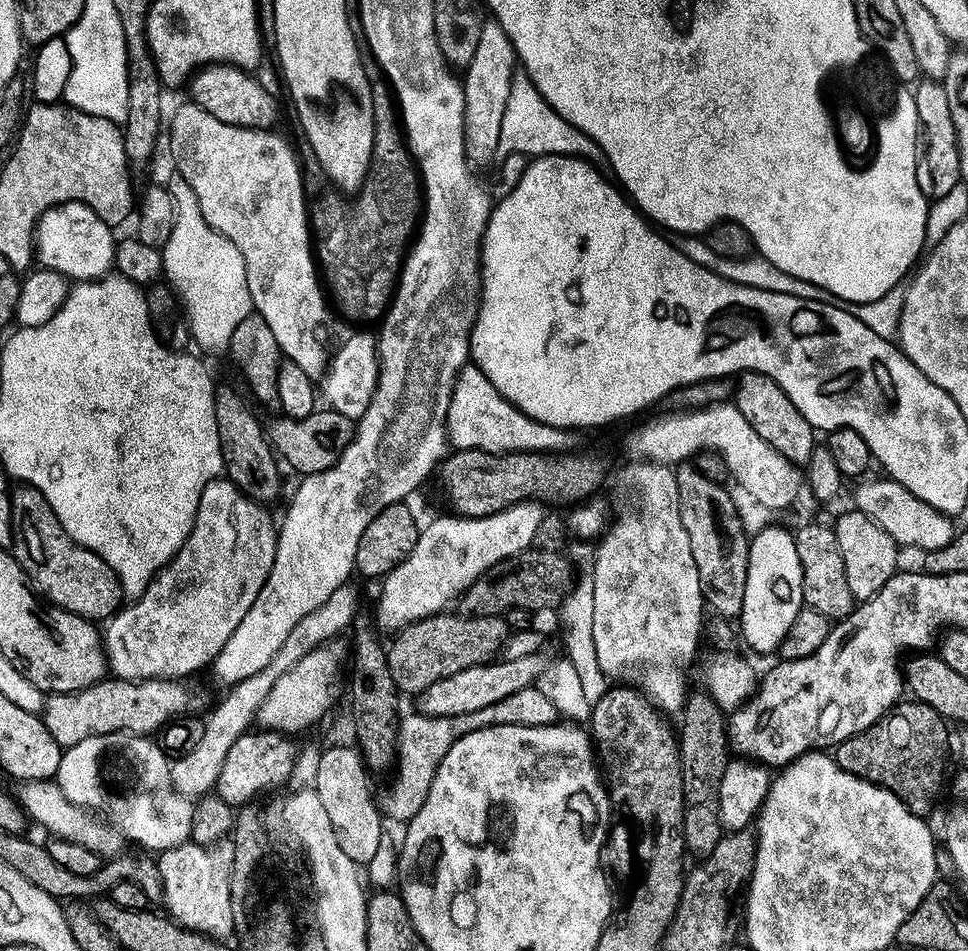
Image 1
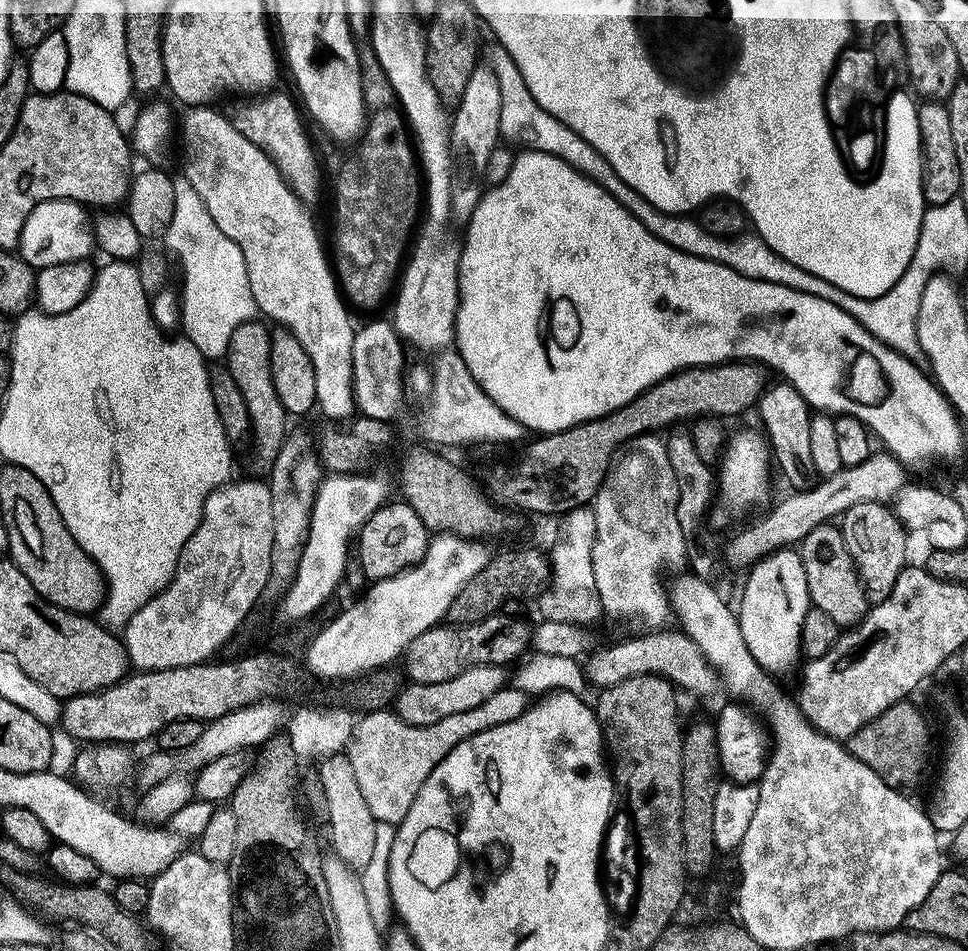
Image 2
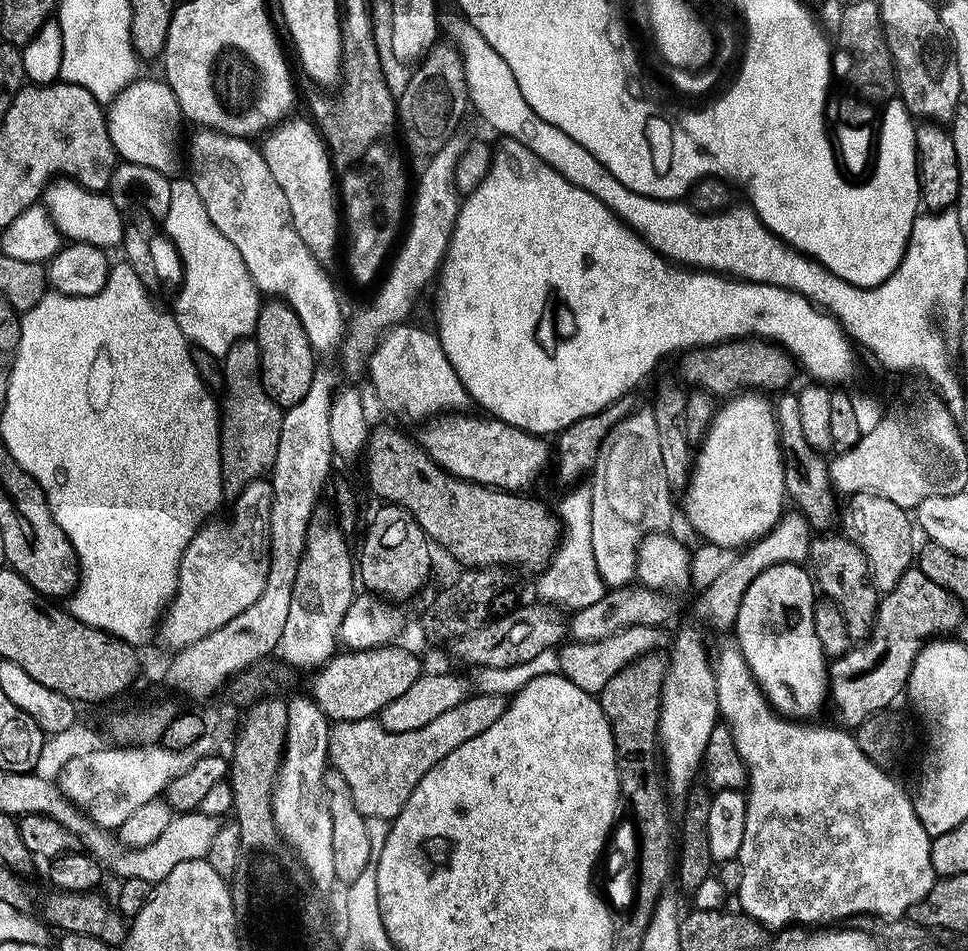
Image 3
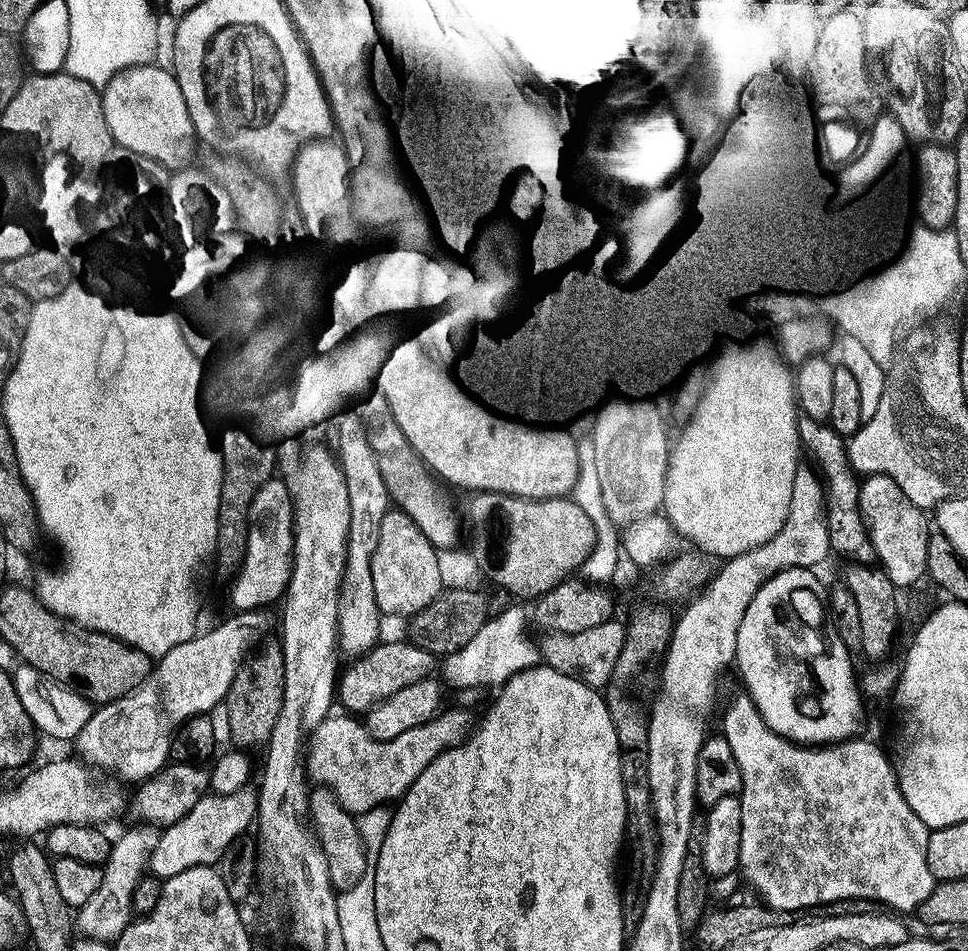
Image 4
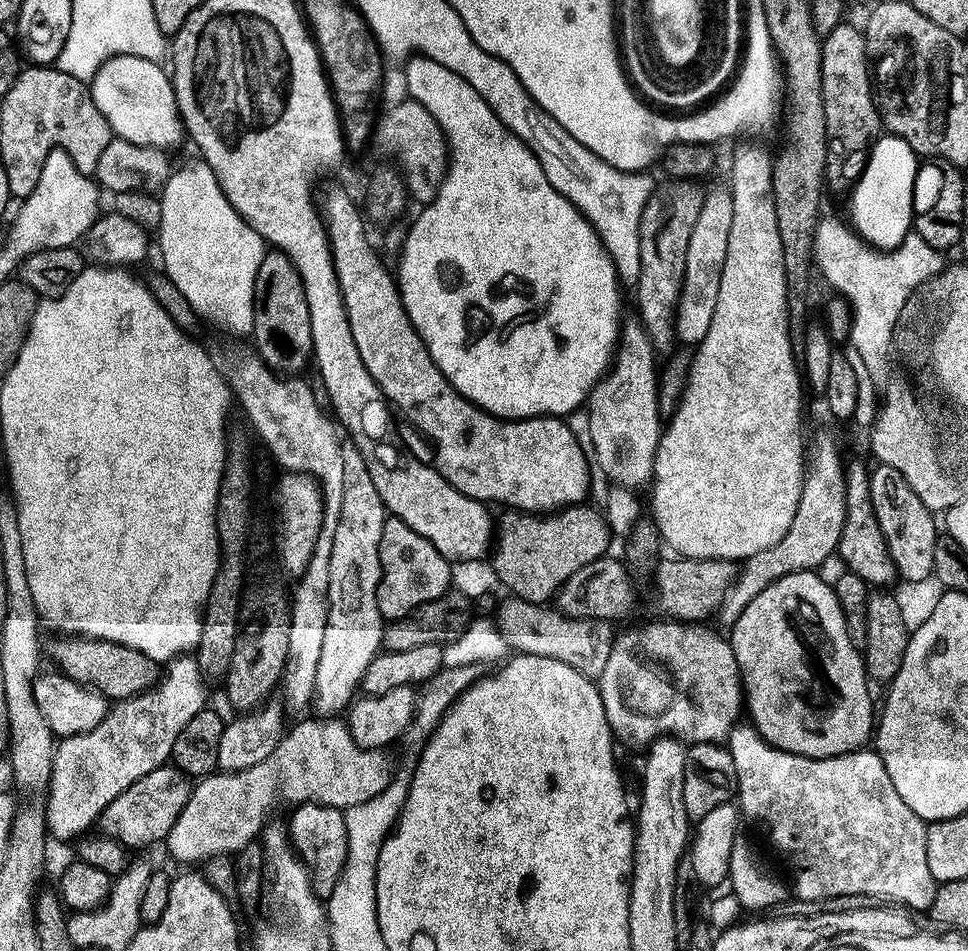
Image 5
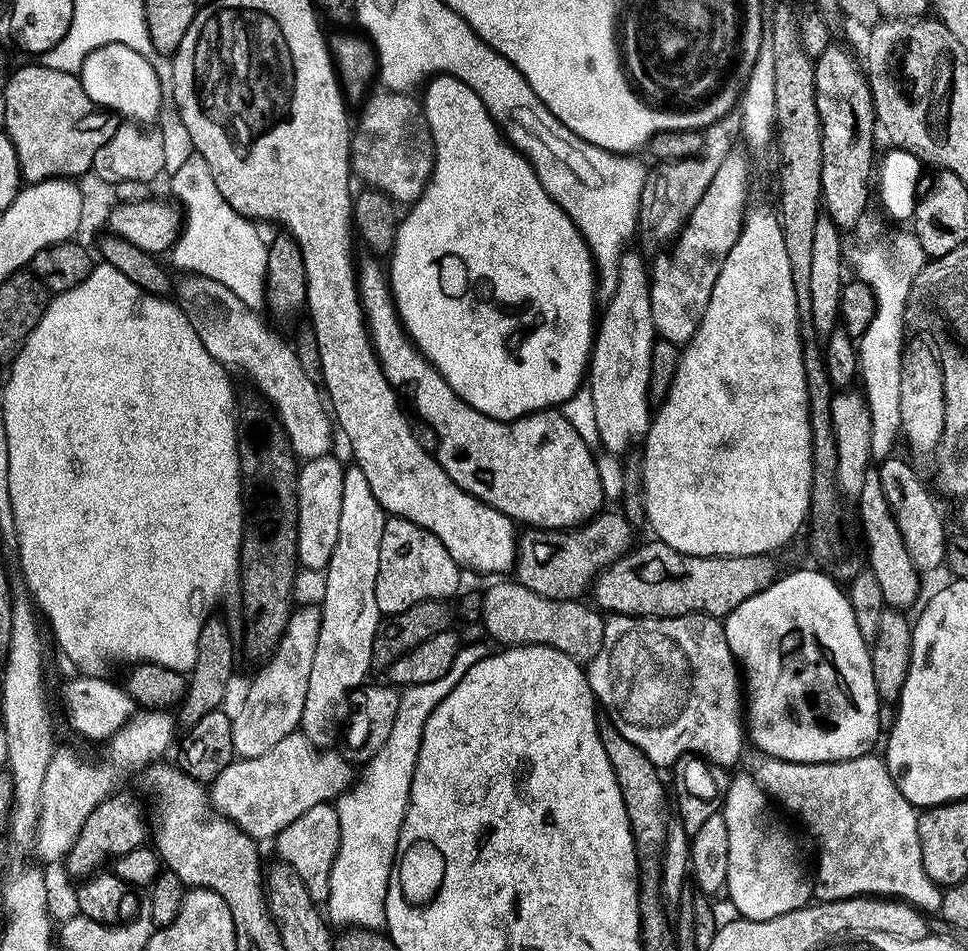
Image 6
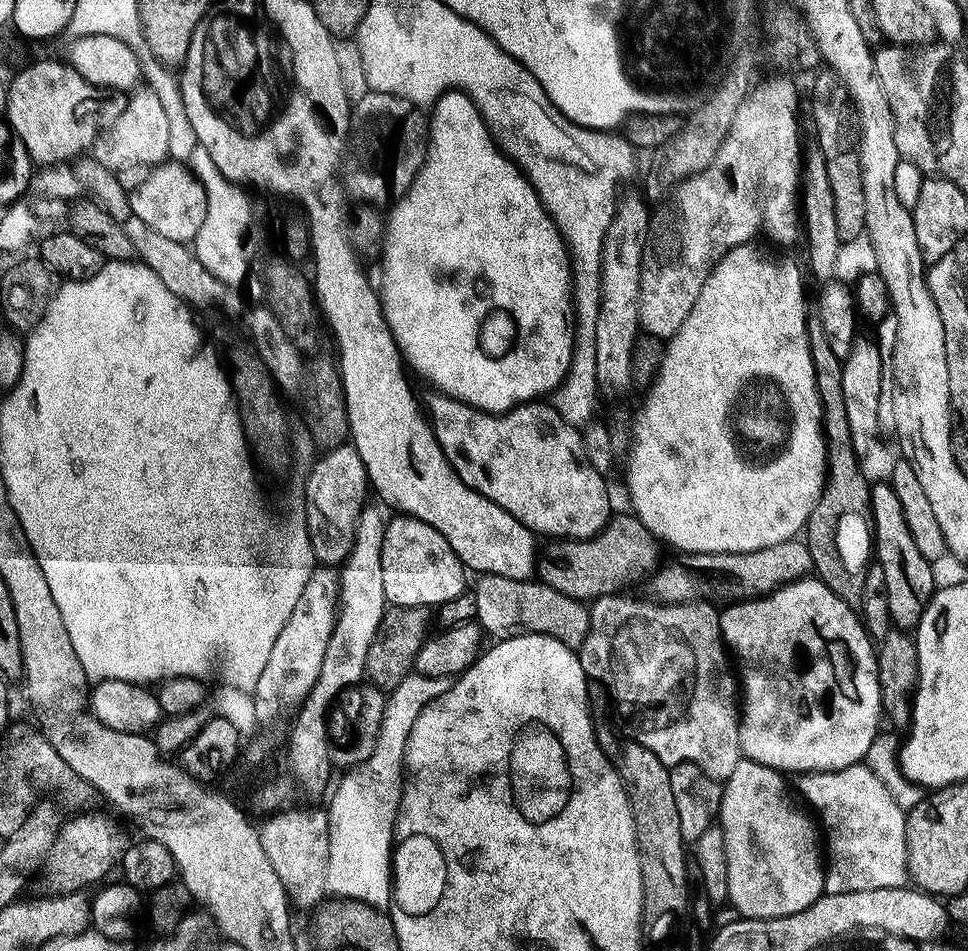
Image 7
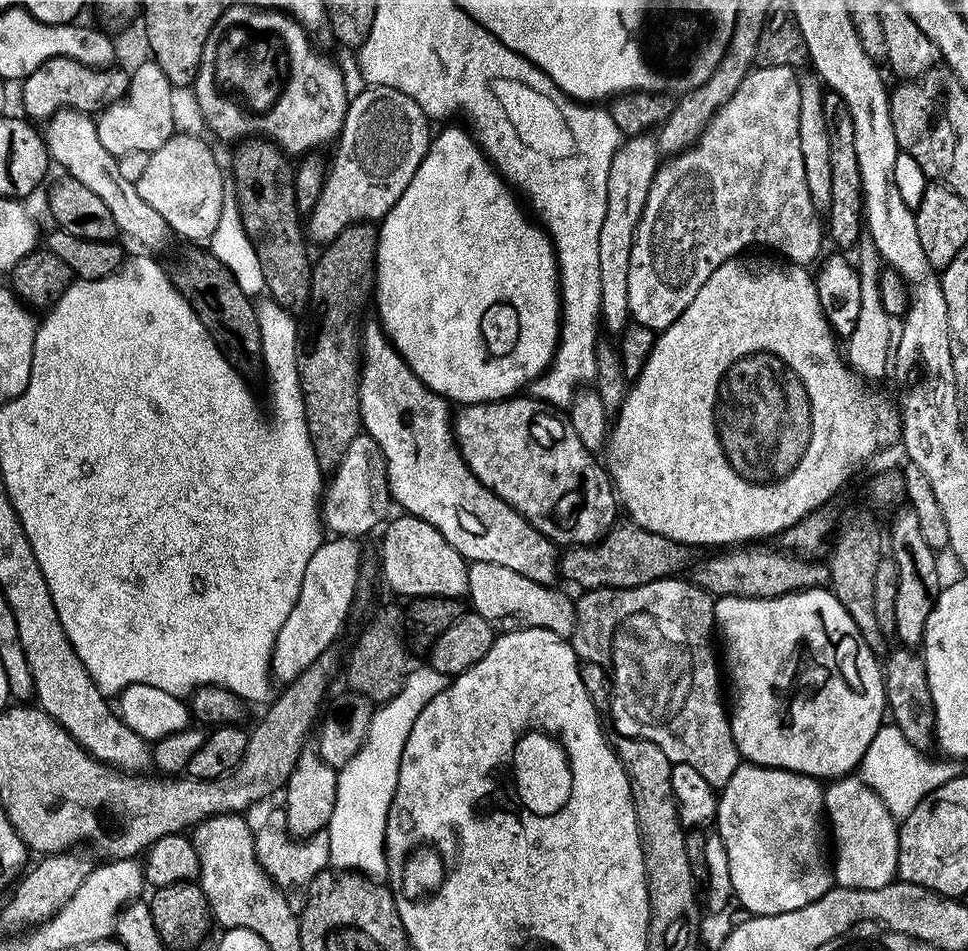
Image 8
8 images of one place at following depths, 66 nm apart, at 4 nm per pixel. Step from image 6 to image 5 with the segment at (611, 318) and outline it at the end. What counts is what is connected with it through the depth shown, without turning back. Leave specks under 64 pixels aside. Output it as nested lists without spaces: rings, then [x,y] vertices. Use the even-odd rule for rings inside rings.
[[[627,319],[621,325],[611,368],[592,388],[586,401],[598,464],[609,481],[626,487],[645,487],[653,474],[654,454],[662,431],[662,417],[657,407],[656,359],[656,351],[641,322]]]

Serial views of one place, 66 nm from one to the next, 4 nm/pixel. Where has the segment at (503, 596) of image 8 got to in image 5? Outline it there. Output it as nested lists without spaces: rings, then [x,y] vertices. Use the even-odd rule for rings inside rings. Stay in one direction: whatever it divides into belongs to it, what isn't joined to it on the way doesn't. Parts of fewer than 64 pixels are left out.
[[[515,598],[499,605],[494,621],[502,638],[513,653],[526,656],[556,658],[566,662],[578,674],[589,678],[600,677],[609,669],[611,648],[614,643],[613,625],[607,620],[574,618],[548,604],[535,604]]]

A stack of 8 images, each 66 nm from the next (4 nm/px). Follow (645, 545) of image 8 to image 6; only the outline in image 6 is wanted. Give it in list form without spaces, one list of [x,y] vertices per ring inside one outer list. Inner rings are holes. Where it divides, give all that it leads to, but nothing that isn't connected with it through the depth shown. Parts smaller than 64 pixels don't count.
[[[601,511],[586,524],[567,530],[528,530],[519,537],[516,545],[516,563],[514,565],[515,579],[530,590],[555,600],[575,600],[583,597],[589,591],[590,585],[604,569],[609,568],[619,556],[624,555],[633,547],[632,535],[634,529],[628,524],[626,517],[619,511]]]

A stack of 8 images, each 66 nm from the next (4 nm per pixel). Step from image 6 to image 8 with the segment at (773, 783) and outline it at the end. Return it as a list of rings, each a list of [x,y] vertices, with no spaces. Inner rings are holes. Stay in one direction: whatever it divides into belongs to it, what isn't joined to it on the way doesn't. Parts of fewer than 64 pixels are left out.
[[[840,778],[829,783],[824,806],[830,821],[830,836],[836,839],[834,880],[842,888],[885,888],[896,876],[898,822],[860,778]]]

